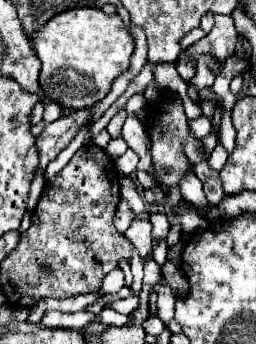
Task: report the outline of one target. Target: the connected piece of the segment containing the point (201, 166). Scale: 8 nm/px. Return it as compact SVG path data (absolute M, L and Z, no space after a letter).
M207 160L195 164L193 172L195 172L197 178L203 182L203 190L205 190L205 196L207 196L209 204L217 206L217 204L221 202L221 198L223 198L223 188L221 188L219 172L213 170L213 168L209 168Z

